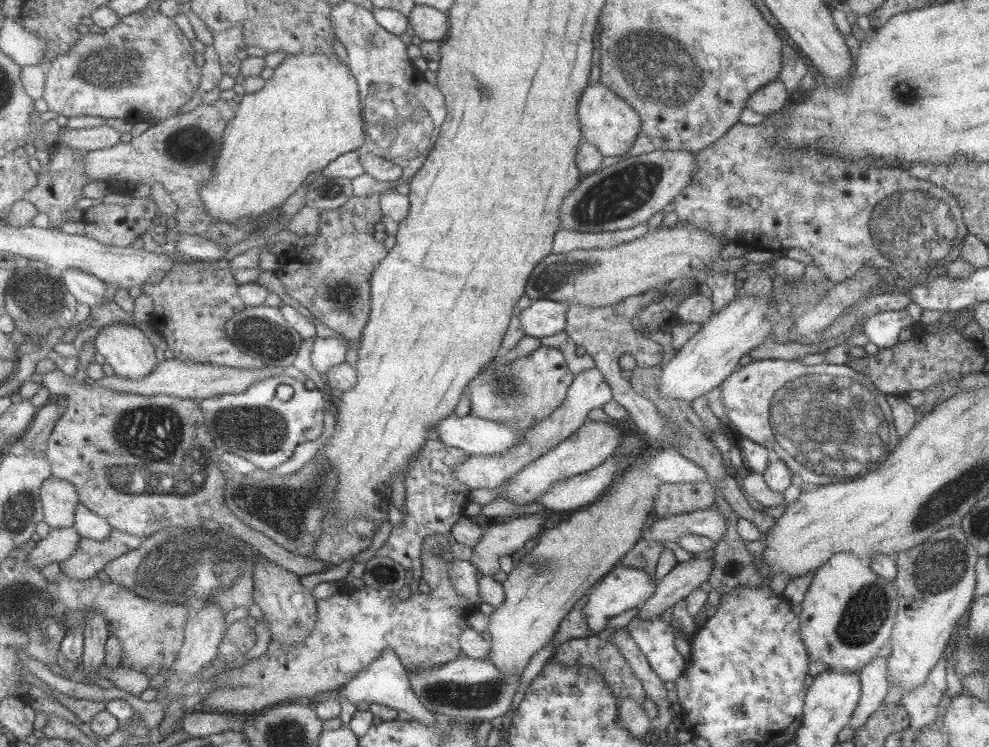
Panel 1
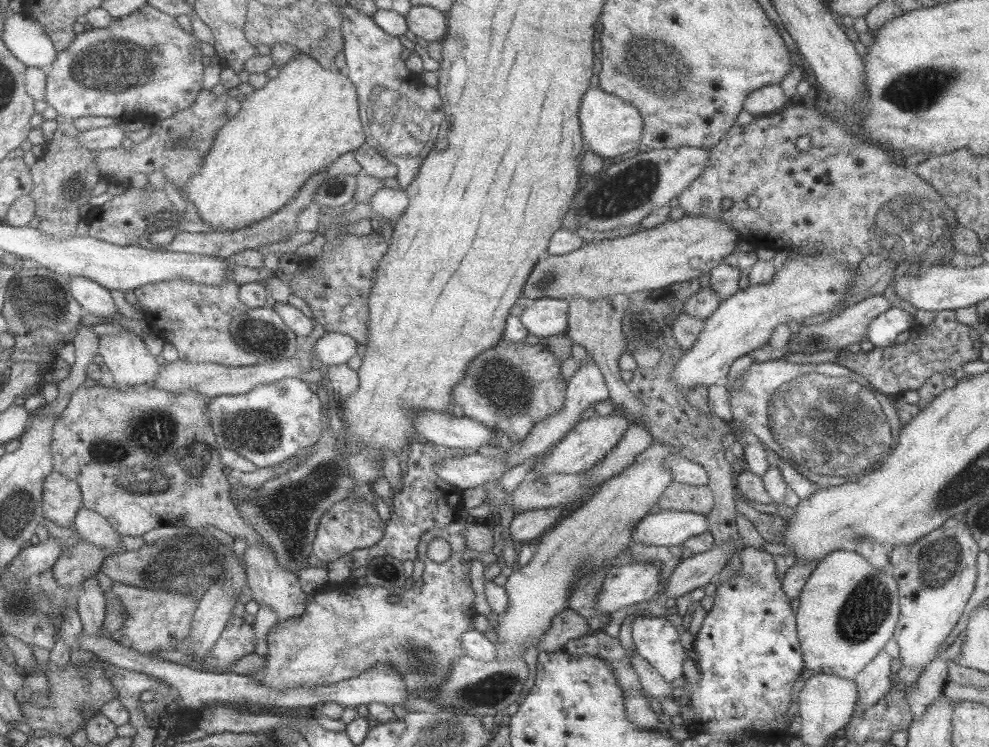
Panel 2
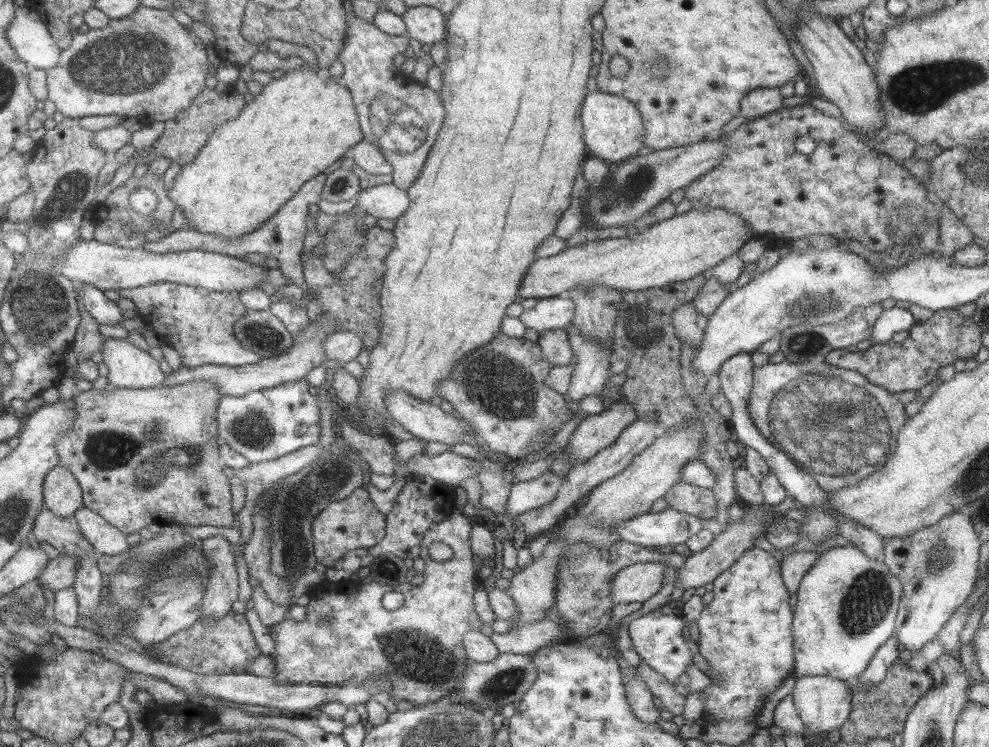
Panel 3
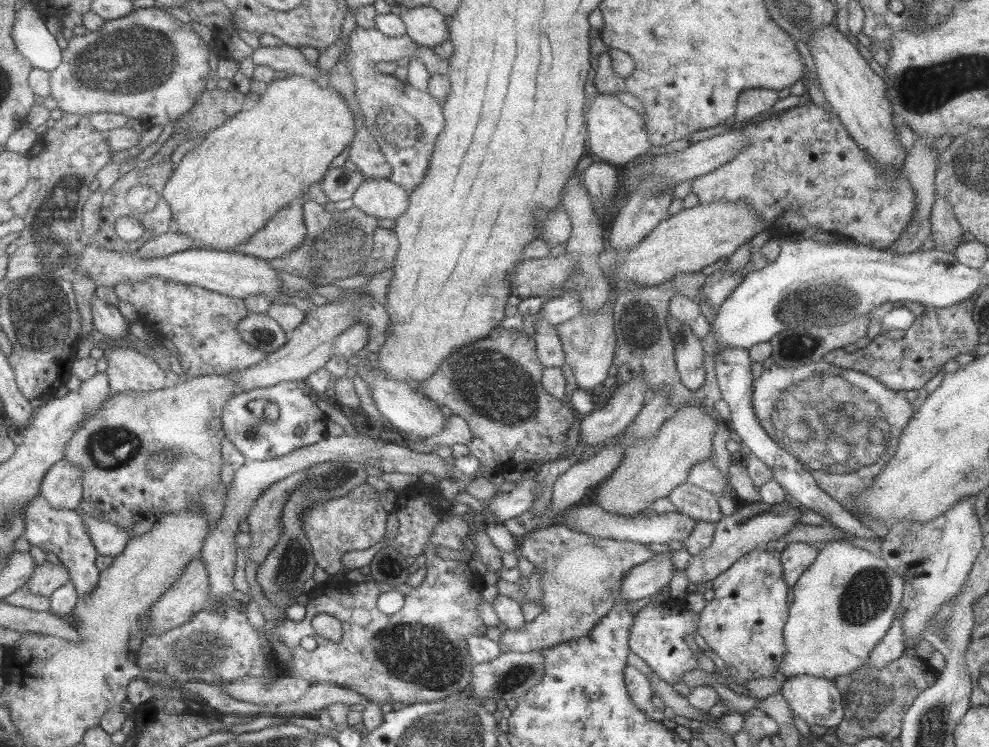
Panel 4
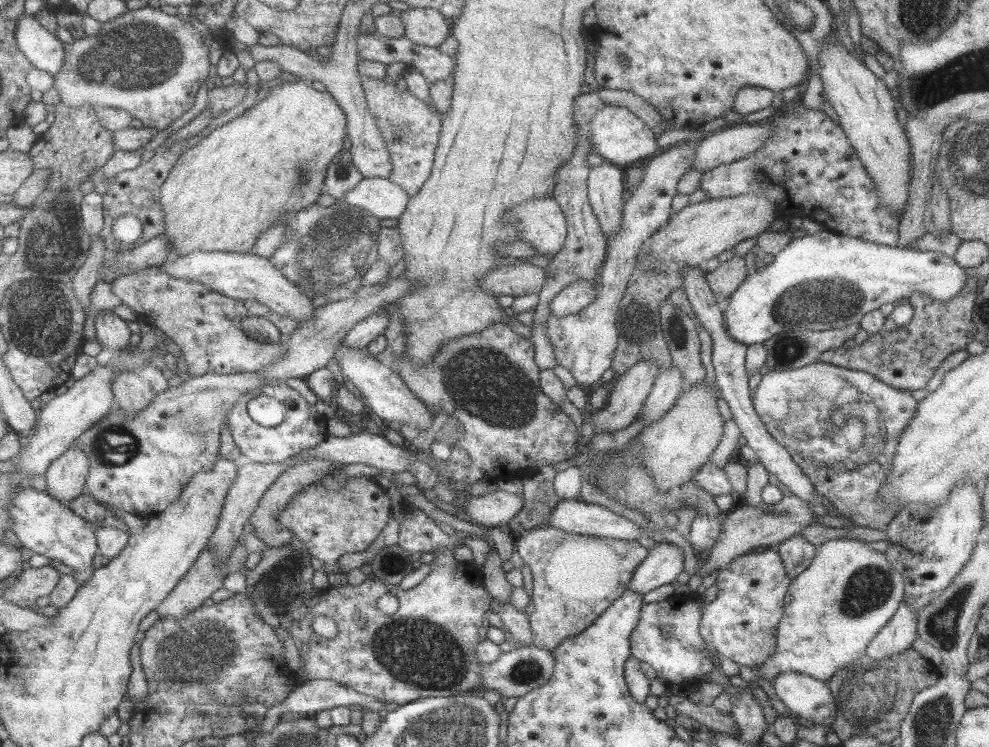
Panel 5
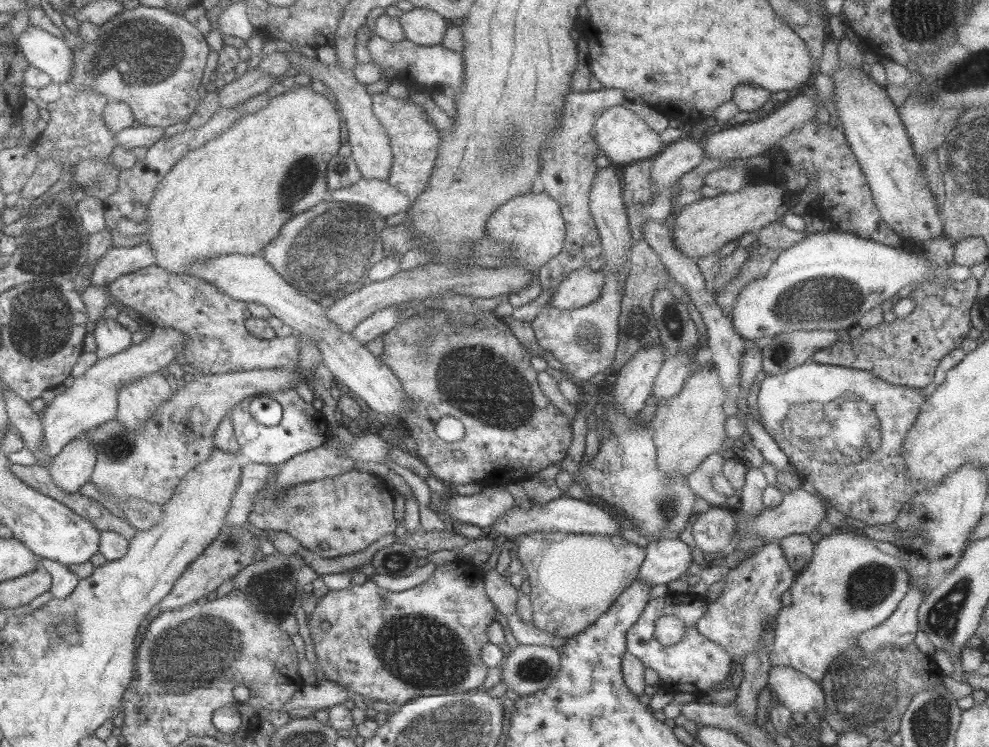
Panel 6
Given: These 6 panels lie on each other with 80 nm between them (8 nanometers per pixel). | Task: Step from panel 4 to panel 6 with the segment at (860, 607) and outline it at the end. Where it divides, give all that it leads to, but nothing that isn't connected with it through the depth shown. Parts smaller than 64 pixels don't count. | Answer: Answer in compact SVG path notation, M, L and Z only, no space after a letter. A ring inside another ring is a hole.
M834 528L829 535L823 535L814 544L811 560L801 572L795 574L794 580L788 588L790 591L790 605L782 606L777 611L775 616L774 642L768 654L770 664L794 668L811 678L811 680L819 681L823 673L826 673L826 668L837 659L839 655L845 655L845 653L841 652L847 652L851 647L857 647L857 636L861 636L864 632L867 632L867 629L881 624L883 620L897 608L898 602L904 597L908 589L908 585L908 576L905 570L899 566L897 558L879 551L879 549L875 547L875 542L870 538L859 534L840 532L839 528Z

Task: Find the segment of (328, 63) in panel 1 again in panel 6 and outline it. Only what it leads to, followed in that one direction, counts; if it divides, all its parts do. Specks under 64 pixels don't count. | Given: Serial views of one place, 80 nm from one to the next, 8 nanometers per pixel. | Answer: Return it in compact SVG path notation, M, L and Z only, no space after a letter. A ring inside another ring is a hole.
M299 85L291 91L281 93L270 98L270 101L263 108L243 115L235 124L232 124L223 134L216 136L196 148L185 153L154 188L153 196L144 215L144 221L139 224L141 232L138 236L144 237L143 242L150 246L154 261L153 265L162 268L165 272L175 274L189 274L190 264L196 260L206 260L212 256L225 256L229 254L258 254L259 250L271 242L278 235L279 230L286 220L292 216L305 212L308 208L328 199L329 190L326 187L326 166L333 155L337 155L337 149L341 144L341 126L339 126L339 114L335 111L333 104L327 99L326 94L315 93L310 87Z

